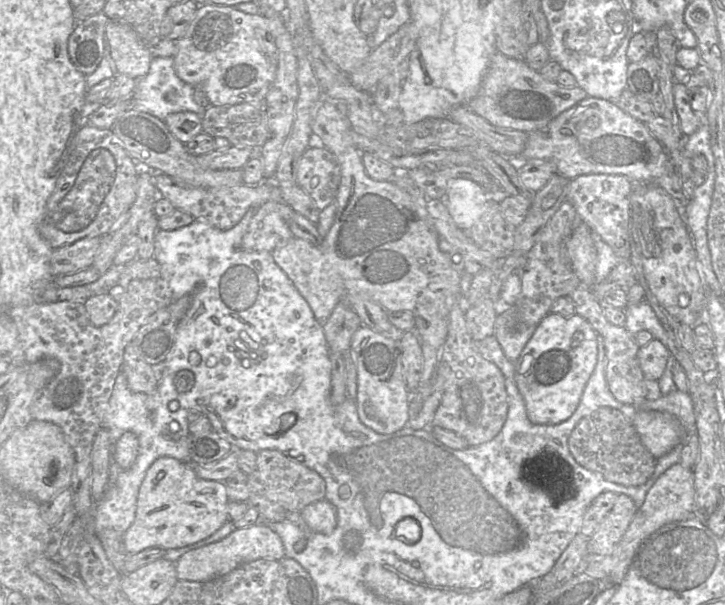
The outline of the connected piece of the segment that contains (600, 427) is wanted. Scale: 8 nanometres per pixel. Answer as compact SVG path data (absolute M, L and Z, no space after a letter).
M600 407L581 419L569 437L568 448L572 458L585 468L628 487L645 484L654 474L657 462L642 444L633 419L611 407Z

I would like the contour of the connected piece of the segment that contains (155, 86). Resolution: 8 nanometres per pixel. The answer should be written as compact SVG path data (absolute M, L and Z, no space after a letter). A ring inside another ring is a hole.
M155 57L152 59L148 73L137 80L132 94L132 109L148 113L160 120L165 120L168 115L190 111L202 115L207 107L197 104L193 98L194 87L181 80L175 71L174 57ZM175 93L175 100L166 100L166 94Z

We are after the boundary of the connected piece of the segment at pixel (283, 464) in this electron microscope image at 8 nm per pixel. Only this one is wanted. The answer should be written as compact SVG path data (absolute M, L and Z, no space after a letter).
M264 449L257 452L256 467L248 475L248 504L260 515L260 521L283 522L286 514L301 512L309 504L325 498L324 479L314 470L278 450Z

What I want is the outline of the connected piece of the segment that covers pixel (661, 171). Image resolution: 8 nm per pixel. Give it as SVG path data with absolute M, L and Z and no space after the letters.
M587 97L565 110L542 129L529 133L521 161L530 159L551 159L555 162L557 173L569 181L588 174L623 175L632 182L654 182L670 174L670 163L663 145L649 132L645 123L633 118L616 104L604 99Z

